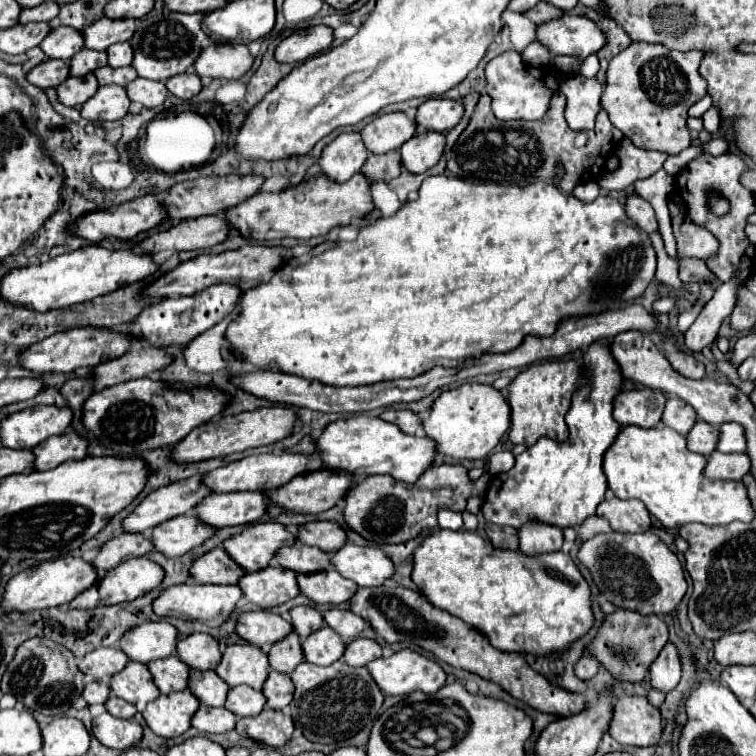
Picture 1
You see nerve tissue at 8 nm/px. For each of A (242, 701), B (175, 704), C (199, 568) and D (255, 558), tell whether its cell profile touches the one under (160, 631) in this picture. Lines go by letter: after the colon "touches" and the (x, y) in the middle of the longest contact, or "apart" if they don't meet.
A: apart
B: apart
C: apart
D: apart

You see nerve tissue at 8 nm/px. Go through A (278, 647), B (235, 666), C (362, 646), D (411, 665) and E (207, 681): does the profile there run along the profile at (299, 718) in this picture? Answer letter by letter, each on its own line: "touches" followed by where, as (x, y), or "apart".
A: touches (296, 667)
B: apart
C: touches (352, 666)
D: touches (374, 681)
E: apart

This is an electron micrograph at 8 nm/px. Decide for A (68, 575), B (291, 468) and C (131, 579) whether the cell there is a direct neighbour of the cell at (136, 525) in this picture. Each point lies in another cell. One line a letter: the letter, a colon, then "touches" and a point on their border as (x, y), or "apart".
A: apart
B: touches (205, 484)
C: apart

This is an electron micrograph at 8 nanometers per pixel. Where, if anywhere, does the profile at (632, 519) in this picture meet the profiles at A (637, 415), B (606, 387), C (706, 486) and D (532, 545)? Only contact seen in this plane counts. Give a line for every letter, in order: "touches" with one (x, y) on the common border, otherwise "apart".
A: apart
B: touches (598, 505)
C: touches (639, 501)
D: apart

